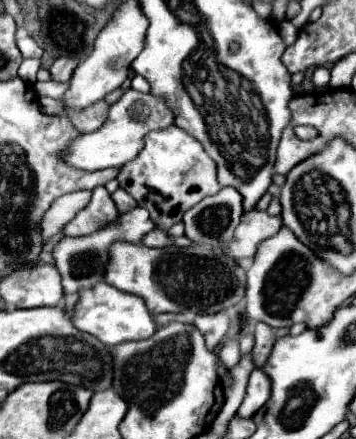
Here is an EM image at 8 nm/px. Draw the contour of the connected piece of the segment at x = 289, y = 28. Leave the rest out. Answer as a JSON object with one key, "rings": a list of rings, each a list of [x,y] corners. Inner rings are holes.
{"rings":[[[283,21],[279,24],[279,36],[283,38],[285,46],[292,45],[299,34],[299,30],[293,25],[291,21]]]}

